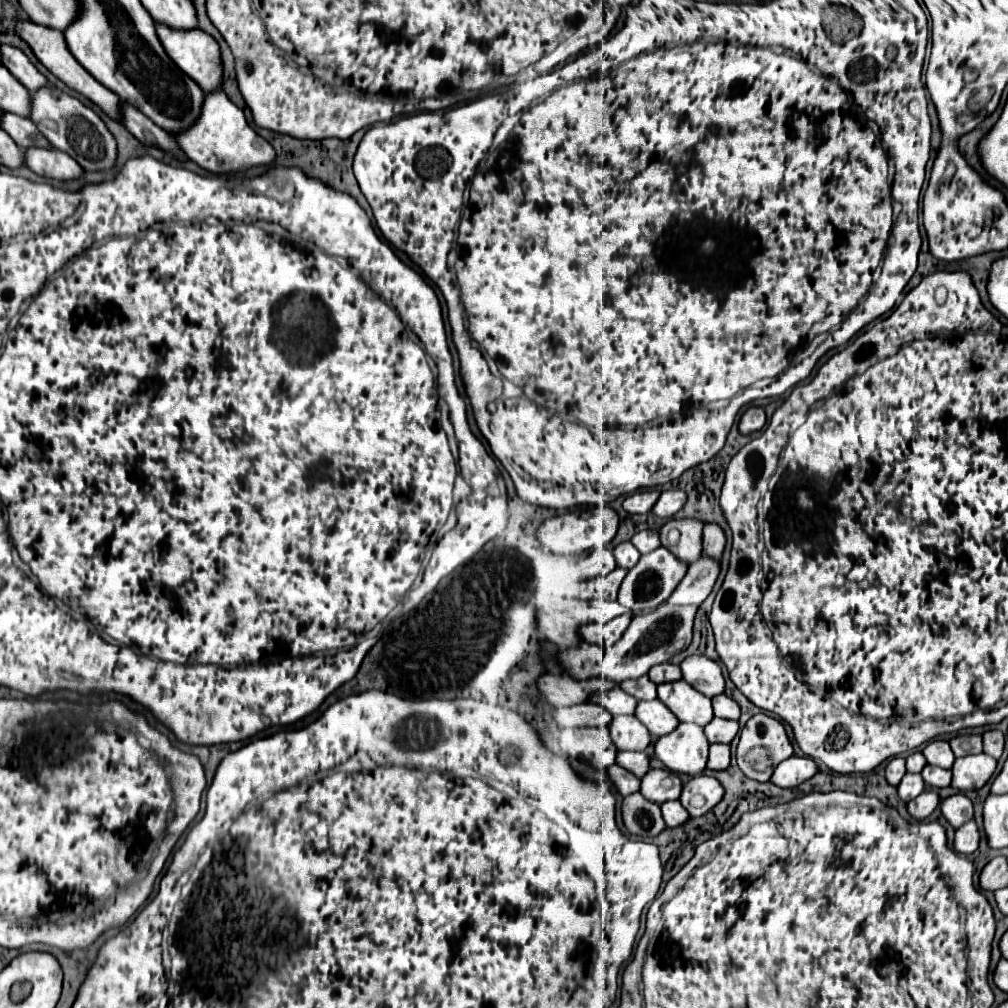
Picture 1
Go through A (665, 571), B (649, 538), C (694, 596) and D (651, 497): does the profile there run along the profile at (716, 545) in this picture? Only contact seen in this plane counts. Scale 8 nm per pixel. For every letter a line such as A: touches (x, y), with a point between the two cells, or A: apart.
A: apart
B: apart
C: touches (711, 555)
D: apart

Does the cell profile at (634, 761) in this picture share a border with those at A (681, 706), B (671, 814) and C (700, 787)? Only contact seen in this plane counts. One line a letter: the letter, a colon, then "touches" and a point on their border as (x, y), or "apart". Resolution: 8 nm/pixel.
A: apart
B: apart
C: apart

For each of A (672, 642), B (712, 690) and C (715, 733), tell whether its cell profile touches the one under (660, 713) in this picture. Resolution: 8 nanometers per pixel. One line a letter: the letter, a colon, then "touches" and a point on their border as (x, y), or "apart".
A: apart
B: apart
C: apart

